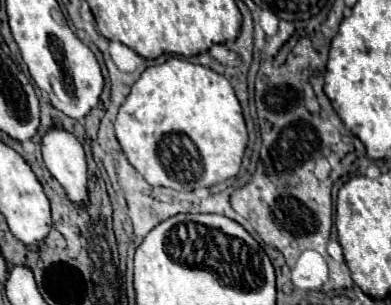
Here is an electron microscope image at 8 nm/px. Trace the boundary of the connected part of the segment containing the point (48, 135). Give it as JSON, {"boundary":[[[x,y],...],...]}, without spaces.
{"boundary":[[[52,125],[42,137],[42,155],[48,171],[60,181],[68,197],[76,203],[84,203],[86,201],[86,157],[80,141],[66,129]]]}

